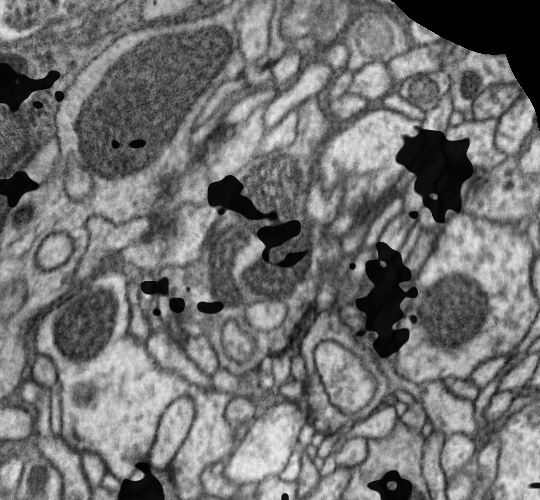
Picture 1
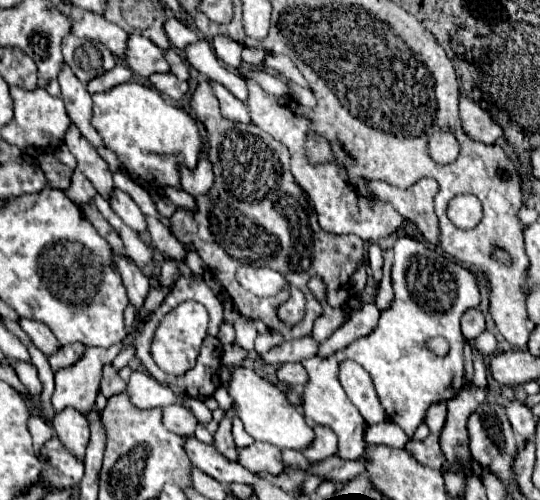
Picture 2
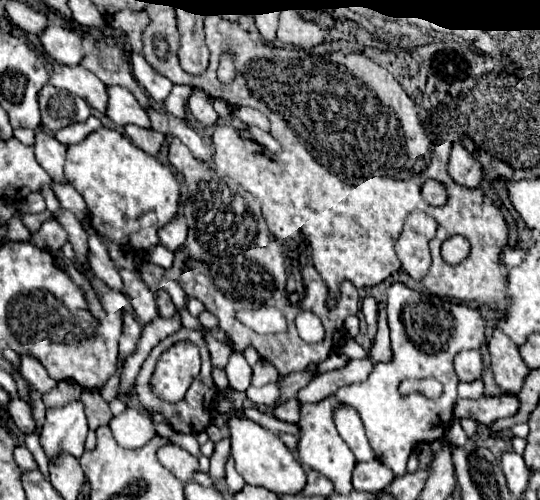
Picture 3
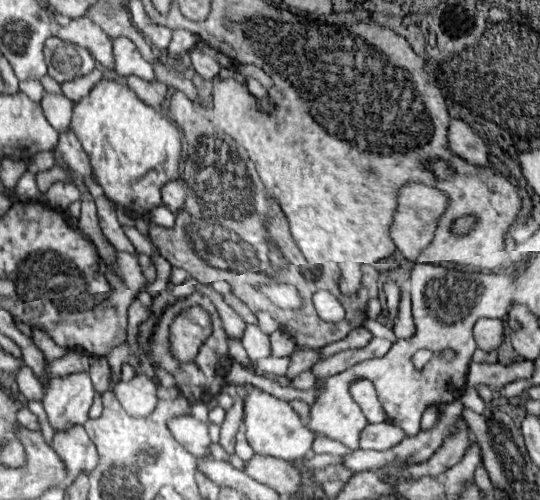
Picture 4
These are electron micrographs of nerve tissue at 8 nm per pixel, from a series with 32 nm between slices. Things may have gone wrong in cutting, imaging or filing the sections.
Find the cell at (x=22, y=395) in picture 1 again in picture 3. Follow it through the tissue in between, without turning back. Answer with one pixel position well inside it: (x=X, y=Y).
(x=466, y=391)

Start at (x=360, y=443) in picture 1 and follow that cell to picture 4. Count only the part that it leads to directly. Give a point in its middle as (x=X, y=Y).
(x=192, y=435)

